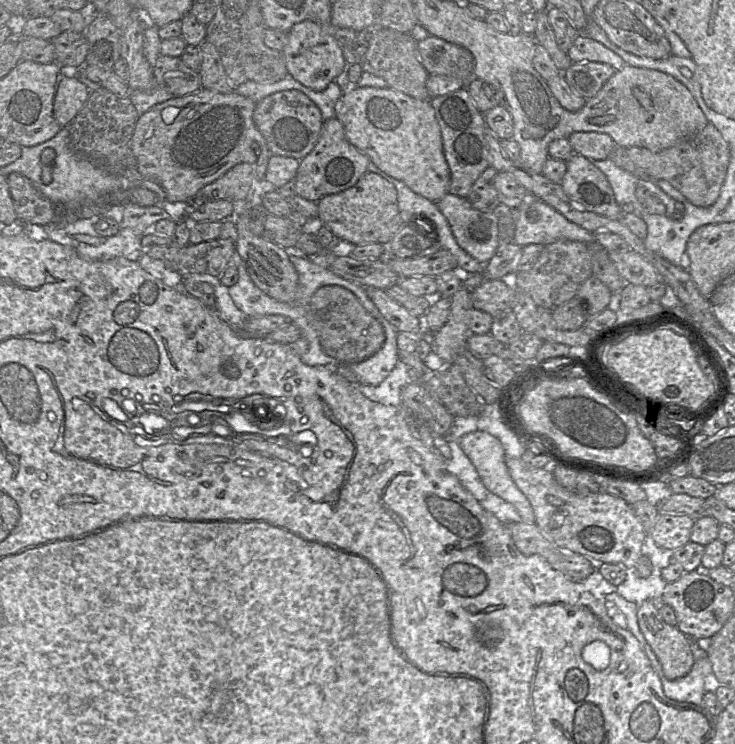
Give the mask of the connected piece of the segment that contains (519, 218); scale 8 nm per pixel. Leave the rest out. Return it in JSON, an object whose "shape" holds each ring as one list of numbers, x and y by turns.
{"shape":[[527,193,527,199,514,212,513,243,520,247,530,244,547,245,560,240,590,244,594,235,567,220,543,201]]}

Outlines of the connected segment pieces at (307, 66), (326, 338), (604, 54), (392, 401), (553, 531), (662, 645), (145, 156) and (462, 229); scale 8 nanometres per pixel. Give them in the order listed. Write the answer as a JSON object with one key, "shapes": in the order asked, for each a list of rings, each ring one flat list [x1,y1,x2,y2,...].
{"shapes":[[[305,20,288,31,288,43,281,51,288,74,302,85,315,91,323,91,335,81,346,65,343,46,316,22]],[[328,285,319,288,309,302,309,321,316,330,325,354,343,364,364,361,378,352,385,342,382,325,349,290]],[[579,33,568,51,572,63,575,62,600,62,611,65,616,71,626,63,624,60,605,47,602,43,593,40,584,33]],[[398,361,390,374,377,386,367,384,355,385,355,387,368,399,384,405,400,406,401,390,411,383,408,374,408,366]],[[505,454,505,463,512,480,530,502,536,525,554,545,564,551,581,554,595,563,618,564,633,569,642,555,646,532,627,502,606,492,576,495,557,483,551,468,530,468,520,458,506,457]],[[650,601,638,606,637,619,666,678,675,680,687,675,695,662,692,639,676,626,667,624]],[[203,87,192,94,174,97,155,105,139,116,132,136,132,152,141,180,160,184,170,202,187,202,202,187,217,180,239,163,252,164,256,170,256,178,265,179,272,154,254,123,255,108,254,101,236,91,220,93]],[[450,193,435,202,461,249,486,264,499,245,497,212,481,212,467,198]]]}

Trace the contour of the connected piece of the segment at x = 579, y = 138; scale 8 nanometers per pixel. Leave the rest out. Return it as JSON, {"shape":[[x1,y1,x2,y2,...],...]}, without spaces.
{"shape":[[575,132,568,137,575,154,580,154,590,161,608,159,616,145,606,133]]}

